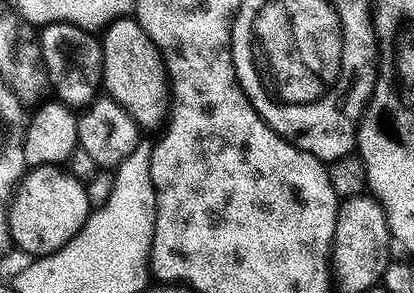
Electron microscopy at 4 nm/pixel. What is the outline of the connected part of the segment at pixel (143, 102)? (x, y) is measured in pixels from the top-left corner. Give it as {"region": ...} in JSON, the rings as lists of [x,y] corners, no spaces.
{"region":[[[133,17],[114,19],[102,32],[101,46],[102,90],[122,105],[125,113],[133,117],[133,121],[140,129],[159,126],[162,128],[169,115],[167,66],[163,64],[161,53],[157,45],[153,45],[149,33],[145,33],[145,29],[141,29],[141,25]]]}

